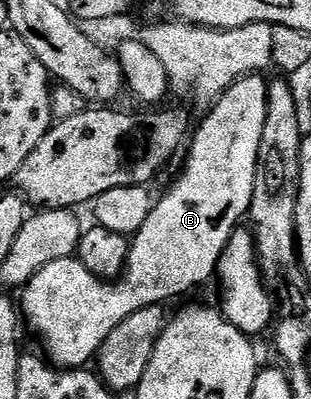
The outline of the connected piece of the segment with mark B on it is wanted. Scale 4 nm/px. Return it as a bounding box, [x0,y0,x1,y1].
[20,73,270,368]

